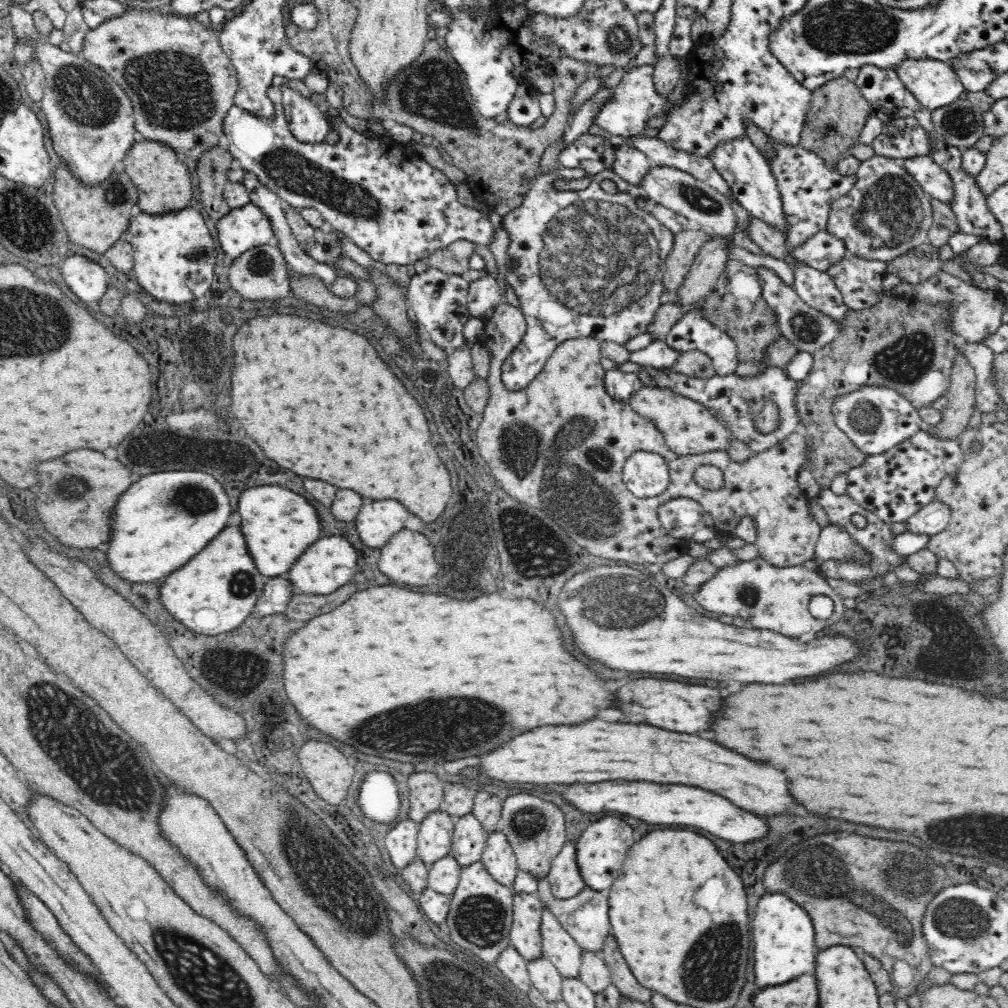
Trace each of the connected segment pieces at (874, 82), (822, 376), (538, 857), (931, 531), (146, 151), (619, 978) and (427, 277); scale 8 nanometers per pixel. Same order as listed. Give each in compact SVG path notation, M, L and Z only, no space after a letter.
M866 64L861 66L858 79L855 83L871 106L872 114L876 115L881 121L914 117L919 120L919 123L927 131L934 131L931 110L922 106L916 100L916 97L906 89L894 69L880 68L879 66Z
M884 294L875 306L858 311L850 309L846 312L841 323L840 336L812 354L813 367L810 374L799 383L795 402L800 428L807 442L805 466L809 467L822 488L830 489L833 478L847 473L850 469L856 469L867 457L852 444L848 435L844 434L832 419L831 405L835 399L862 387L874 385L895 390L904 395L913 408L920 410L932 406L935 400L946 394L954 359L958 354L957 338L948 331L948 327L942 325L943 321L950 321L944 320L946 318L947 310L941 306L930 306L916 297L902 299Z
M514 794L503 801L502 816L497 830L504 833L514 851L517 868L538 880L547 878L552 859L567 843L564 814L550 802L530 794Z
M933 500L930 504L926 504L904 520L906 532L912 534L920 534L932 536L942 532L950 522L950 507L948 505Z
M154 141L135 142L122 162L124 172L130 177L137 190L137 205L142 213L163 215L176 213L190 206L192 184L189 162L180 162L174 149Z
M613 934L606 937L600 957L604 959L606 966L609 968L611 982L623 997L628 997L632 1001L638 1001L646 1006L651 1006L653 992L638 983L636 977L632 974L630 968L628 968L628 964L624 962Z
M434 267L422 274L414 274L408 288L408 304L414 314L416 324L425 335L440 348L454 352L468 346L463 330L466 322L471 321L467 308L469 283L464 276L446 274Z

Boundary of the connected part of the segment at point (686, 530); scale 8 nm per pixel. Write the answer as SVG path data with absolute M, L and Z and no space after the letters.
M673 498L658 507L659 521L669 534L686 542L703 524L702 505L690 498Z

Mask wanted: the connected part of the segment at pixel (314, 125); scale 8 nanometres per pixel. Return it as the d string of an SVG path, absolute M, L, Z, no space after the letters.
M288 85L281 86L286 123L294 138L300 143L321 143L331 132L326 113L314 101L302 97Z

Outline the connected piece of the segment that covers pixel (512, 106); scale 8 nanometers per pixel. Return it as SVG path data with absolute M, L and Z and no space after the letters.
M527 81L520 82L507 108L508 122L528 127L534 120L542 119L540 95L541 93L532 84L528 84Z

